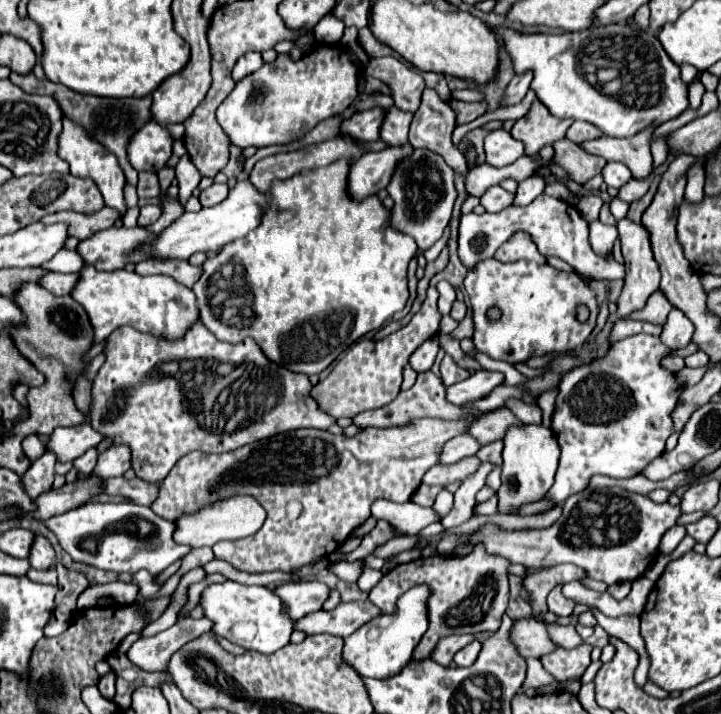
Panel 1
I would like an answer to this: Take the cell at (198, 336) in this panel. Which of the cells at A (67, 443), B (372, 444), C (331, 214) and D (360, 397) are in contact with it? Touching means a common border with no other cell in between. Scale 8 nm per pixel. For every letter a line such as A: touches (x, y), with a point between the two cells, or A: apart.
A: touches (95, 430)
B: touches (239, 447)
C: touches (257, 345)
D: touches (319, 405)

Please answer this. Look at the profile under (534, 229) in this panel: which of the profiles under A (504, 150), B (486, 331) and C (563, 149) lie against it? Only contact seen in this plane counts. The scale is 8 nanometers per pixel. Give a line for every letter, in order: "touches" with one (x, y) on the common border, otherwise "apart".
A: apart
B: touches (480, 261)
C: apart

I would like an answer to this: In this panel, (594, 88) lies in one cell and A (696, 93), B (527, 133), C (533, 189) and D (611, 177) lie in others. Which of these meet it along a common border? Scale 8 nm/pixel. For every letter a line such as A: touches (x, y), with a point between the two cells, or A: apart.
A: touches (688, 95)
B: touches (552, 113)
C: apart
D: apart

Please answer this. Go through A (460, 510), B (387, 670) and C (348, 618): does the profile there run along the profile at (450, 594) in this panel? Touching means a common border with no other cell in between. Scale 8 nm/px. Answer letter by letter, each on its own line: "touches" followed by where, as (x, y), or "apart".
A: apart
B: touches (427, 610)
C: touches (374, 604)

